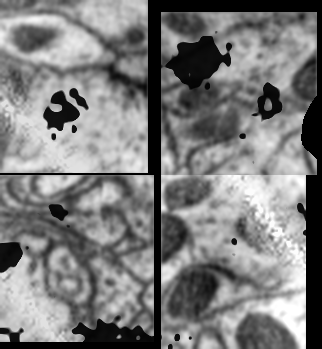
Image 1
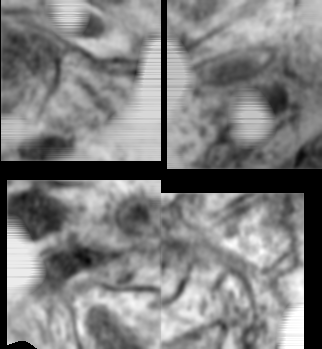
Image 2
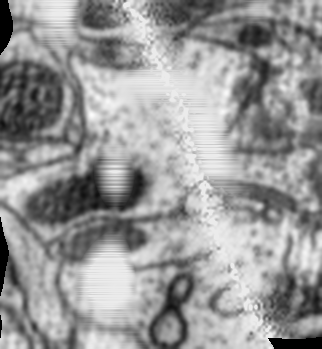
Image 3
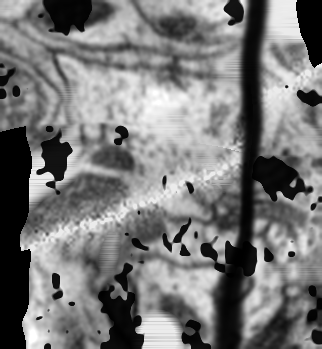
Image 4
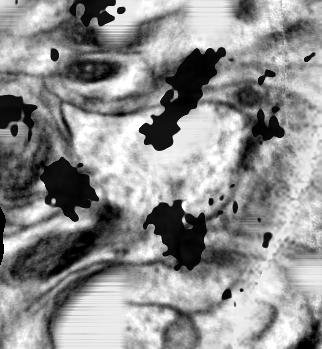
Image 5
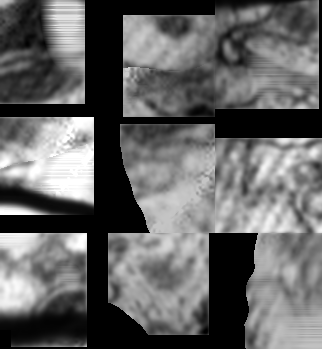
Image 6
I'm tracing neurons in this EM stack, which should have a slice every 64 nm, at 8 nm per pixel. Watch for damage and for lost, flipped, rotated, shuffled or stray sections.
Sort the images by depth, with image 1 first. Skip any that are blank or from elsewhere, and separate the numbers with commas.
1, 2, 4, 5, 3, 6

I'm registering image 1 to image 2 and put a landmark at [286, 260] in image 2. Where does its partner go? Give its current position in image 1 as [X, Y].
[129, 240]

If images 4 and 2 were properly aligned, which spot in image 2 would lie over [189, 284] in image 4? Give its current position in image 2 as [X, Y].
[116, 304]

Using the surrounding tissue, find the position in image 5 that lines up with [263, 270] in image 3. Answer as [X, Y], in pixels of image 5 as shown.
[290, 319]

